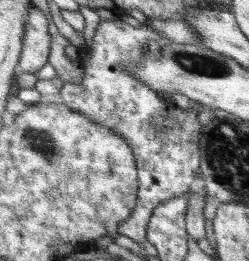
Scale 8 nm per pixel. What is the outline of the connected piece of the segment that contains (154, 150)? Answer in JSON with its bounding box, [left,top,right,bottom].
[59,18,206,244]

